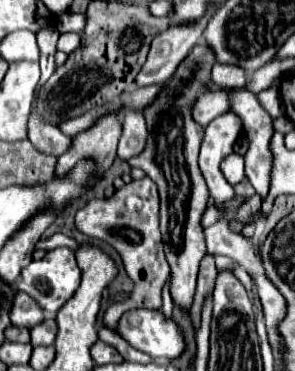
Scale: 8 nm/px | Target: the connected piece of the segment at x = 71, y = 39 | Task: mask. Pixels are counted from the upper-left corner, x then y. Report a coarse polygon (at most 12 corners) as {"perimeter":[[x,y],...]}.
{"perimeter":[[62,33],[58,51],[72,53],[80,45],[78,33]]}

